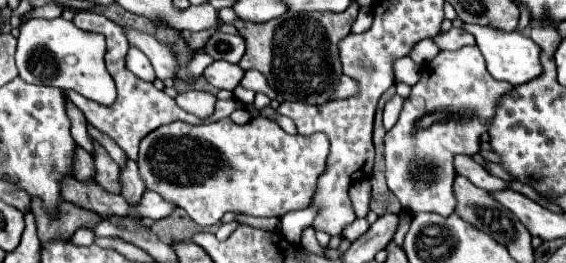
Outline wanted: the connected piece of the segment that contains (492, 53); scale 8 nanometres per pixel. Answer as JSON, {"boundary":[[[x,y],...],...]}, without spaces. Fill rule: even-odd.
{"boundary":[[[463,23],[461,27],[477,38],[477,46],[485,56],[487,70],[495,80],[505,80],[513,86],[519,86],[539,78],[539,74],[543,72],[543,66],[539,62],[539,46],[529,36],[523,36],[519,32],[501,32],[489,26],[475,26],[475,24]]]}

